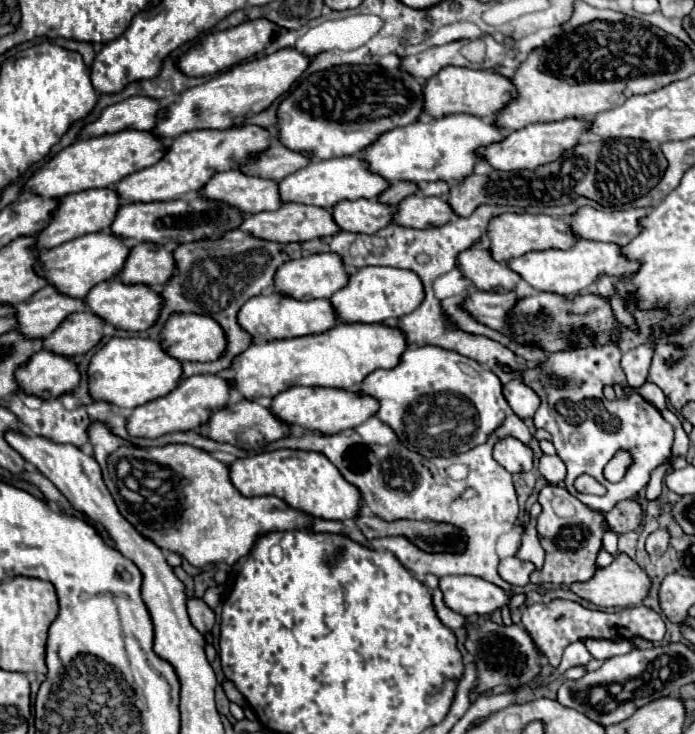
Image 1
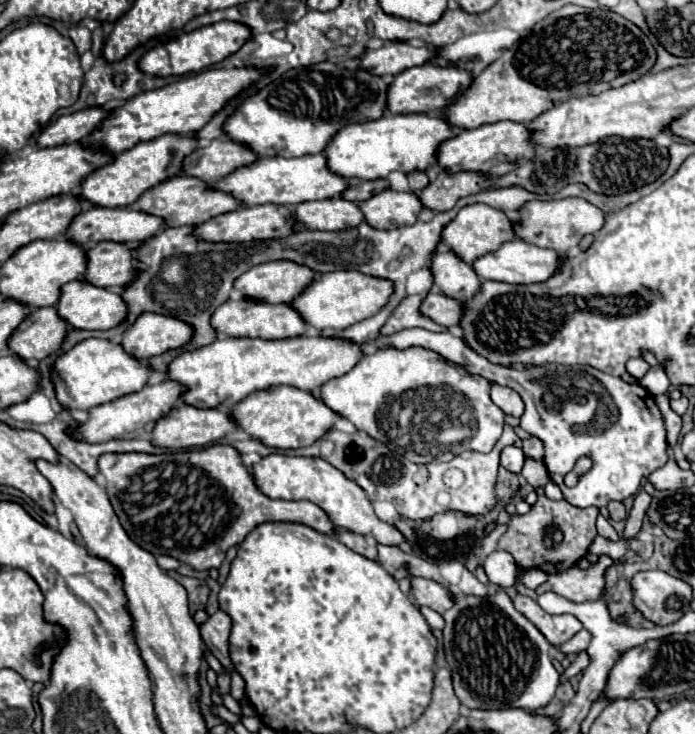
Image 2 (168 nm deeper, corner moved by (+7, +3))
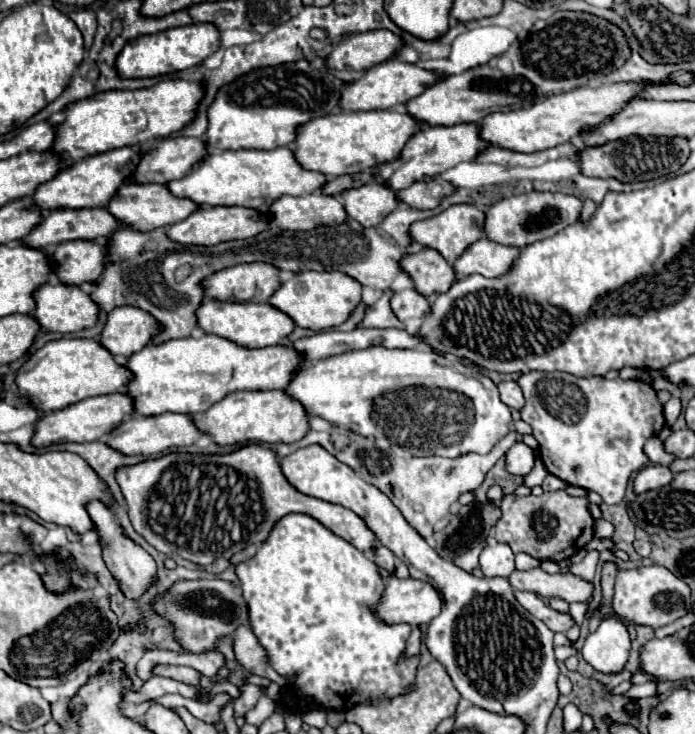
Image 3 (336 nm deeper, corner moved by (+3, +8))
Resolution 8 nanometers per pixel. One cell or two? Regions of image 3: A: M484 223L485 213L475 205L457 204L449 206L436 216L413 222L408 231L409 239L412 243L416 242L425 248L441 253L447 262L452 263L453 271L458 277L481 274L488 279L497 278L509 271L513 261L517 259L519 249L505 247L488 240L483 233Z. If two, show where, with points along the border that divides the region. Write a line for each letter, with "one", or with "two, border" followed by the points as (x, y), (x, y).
A: two, border (483, 237), (473, 241), (452, 263)

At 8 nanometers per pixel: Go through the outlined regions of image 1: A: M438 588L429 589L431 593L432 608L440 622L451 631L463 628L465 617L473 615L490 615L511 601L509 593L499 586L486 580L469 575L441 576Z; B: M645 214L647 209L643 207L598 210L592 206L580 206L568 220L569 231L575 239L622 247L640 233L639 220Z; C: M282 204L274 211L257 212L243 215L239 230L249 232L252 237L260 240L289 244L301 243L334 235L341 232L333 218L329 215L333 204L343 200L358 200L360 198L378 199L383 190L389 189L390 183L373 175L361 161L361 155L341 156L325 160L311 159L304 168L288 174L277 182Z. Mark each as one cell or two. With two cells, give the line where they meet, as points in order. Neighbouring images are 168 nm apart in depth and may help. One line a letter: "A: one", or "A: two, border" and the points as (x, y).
A: two, border (439, 588), (442, 601), (457, 613), (465, 616)
B: one
C: two, border (283, 203), (294, 201), (317, 205), (329, 210)

